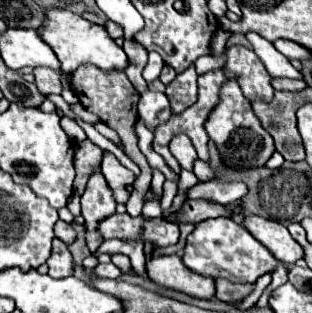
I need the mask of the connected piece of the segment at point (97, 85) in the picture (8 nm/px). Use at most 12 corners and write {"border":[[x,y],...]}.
{"border":[[80,65],[76,97],[120,135],[140,167],[126,211],[138,217],[152,169],[138,149],[140,95],[124,71]]}

